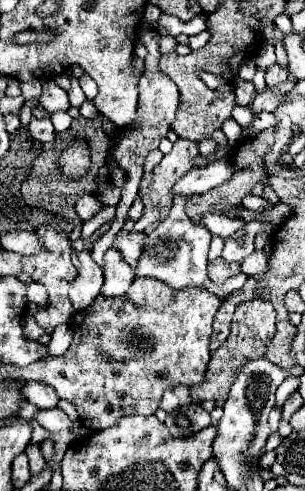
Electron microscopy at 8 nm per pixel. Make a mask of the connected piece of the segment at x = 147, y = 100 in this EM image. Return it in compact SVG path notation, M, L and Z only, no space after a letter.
M147 55L145 57L145 71L143 71L141 81L139 81L137 119L131 123L127 130L126 128L123 129L122 137L119 137L117 143L111 147L111 157L117 161L117 165L125 173L125 187L123 187L120 201L116 206L115 219L113 219L111 229L109 229L109 231L113 231L113 235L125 225L129 207L133 205L133 201L135 201L135 197L139 193L139 183L141 183L141 177L143 177L145 157L153 149L159 147L159 141L171 129L171 123L175 119L175 111L177 111L177 105L179 105L177 85L167 75L161 75L161 71L157 69L157 59L159 59L159 55Z

